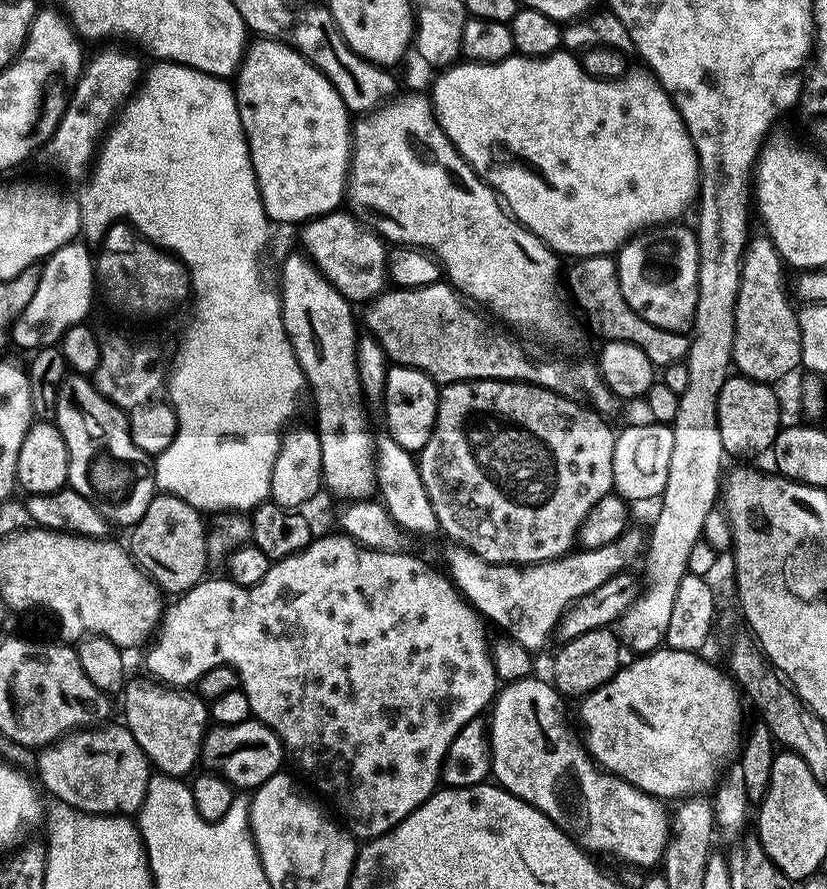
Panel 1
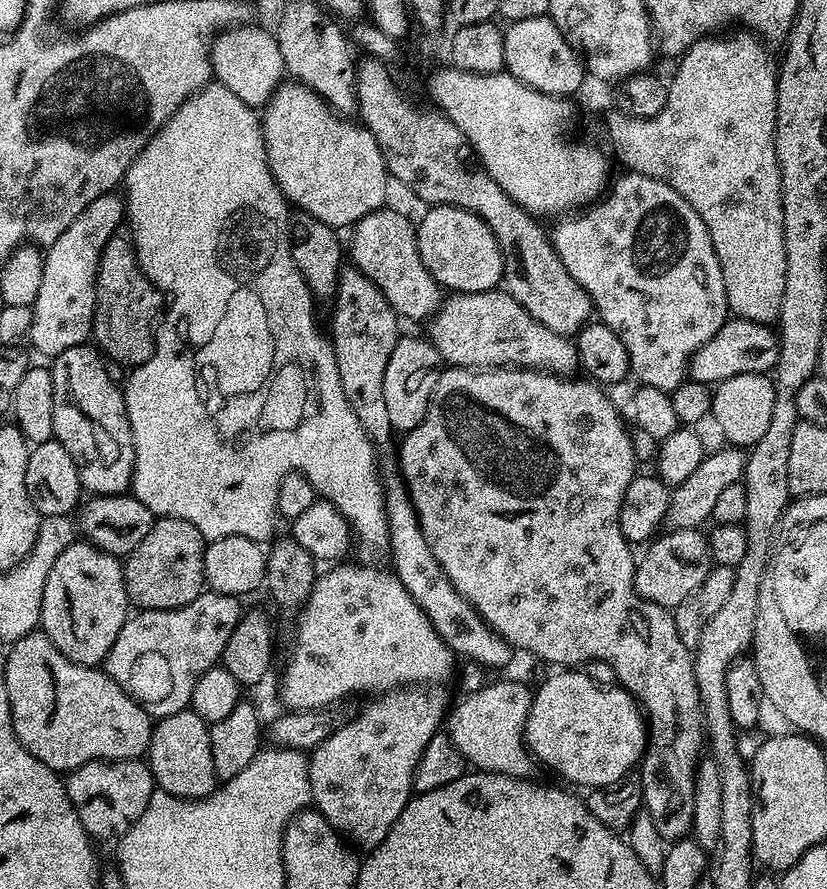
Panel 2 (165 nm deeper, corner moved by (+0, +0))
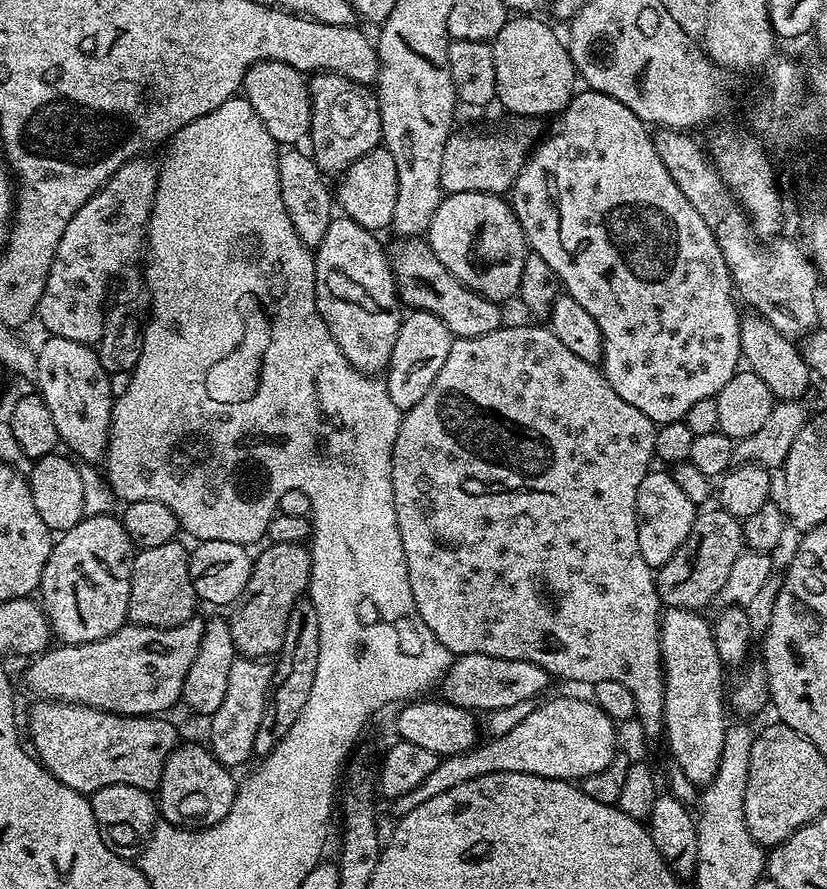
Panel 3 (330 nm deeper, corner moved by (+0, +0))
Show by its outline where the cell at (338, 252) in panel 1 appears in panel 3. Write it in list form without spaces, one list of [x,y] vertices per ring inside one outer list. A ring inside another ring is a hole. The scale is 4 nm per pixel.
[[[409,236],[395,242],[397,244],[390,248],[390,263],[392,275],[396,277],[396,295],[399,296],[401,305],[442,318],[442,322],[446,322],[456,338],[474,338],[502,327],[501,305],[495,300],[478,295],[467,288],[457,276],[450,274],[450,270],[446,270],[446,266],[438,262],[438,254],[434,254],[427,239]]]

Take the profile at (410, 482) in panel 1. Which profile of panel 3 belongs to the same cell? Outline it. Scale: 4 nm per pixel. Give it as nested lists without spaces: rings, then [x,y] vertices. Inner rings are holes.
[[[340,214],[326,226],[326,234],[314,250],[318,314],[322,314],[334,342],[338,342],[338,350],[346,354],[346,362],[368,376],[387,369],[402,319],[390,256],[376,239],[377,233]]]

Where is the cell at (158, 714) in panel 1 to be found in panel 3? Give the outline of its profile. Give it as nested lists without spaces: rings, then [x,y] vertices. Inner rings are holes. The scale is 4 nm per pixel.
[[[181,743],[166,758],[158,789],[158,812],[169,824],[190,828],[217,824],[230,814],[230,806],[234,806],[238,780],[232,777],[233,769],[227,768],[211,747],[201,744]]]

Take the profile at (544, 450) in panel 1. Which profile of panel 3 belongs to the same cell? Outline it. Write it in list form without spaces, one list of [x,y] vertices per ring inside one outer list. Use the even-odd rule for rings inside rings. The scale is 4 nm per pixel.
[[[516,324],[513,328],[502,326],[490,334],[482,334],[474,338],[453,339],[450,346],[450,354],[446,354],[446,363],[442,365],[442,370],[438,370],[438,378],[434,378],[434,383],[430,385],[430,390],[426,390],[426,395],[418,406],[407,409],[400,417],[398,426],[398,438],[394,438],[394,450],[392,451],[392,465],[390,466],[390,478],[392,479],[392,489],[394,490],[394,514],[398,518],[398,530],[402,534],[402,550],[406,554],[406,570],[410,578],[410,590],[414,594],[417,617],[427,631],[434,634],[442,646],[446,646],[456,656],[466,654],[490,654],[494,658],[514,658],[515,660],[525,660],[534,662],[534,666],[542,666],[549,677],[561,676],[564,680],[577,680],[580,684],[593,686],[603,680],[610,682],[620,682],[626,689],[630,690],[636,703],[635,719],[640,719],[640,728],[648,736],[660,736],[664,730],[664,663],[660,660],[660,618],[662,615],[662,605],[660,595],[656,589],[656,578],[654,569],[648,565],[646,558],[642,558],[642,550],[638,550],[638,526],[636,525],[636,495],[638,485],[642,478],[653,467],[656,451],[654,442],[656,441],[656,430],[658,425],[642,410],[637,410],[635,406],[630,406],[630,402],[625,402],[618,398],[614,386],[604,377],[603,371],[597,365],[590,362],[582,362],[578,354],[573,354],[558,342],[558,338],[552,333],[551,327],[535,328],[532,324]]]

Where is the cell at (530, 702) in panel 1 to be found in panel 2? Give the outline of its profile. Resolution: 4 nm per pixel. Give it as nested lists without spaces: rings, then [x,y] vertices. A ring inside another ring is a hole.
[[[502,680],[498,684],[488,682],[463,698],[465,700],[457,708],[455,705],[447,713],[446,731],[465,761],[481,772],[531,777],[534,760],[524,742],[524,727],[533,698],[530,688],[516,680]]]

